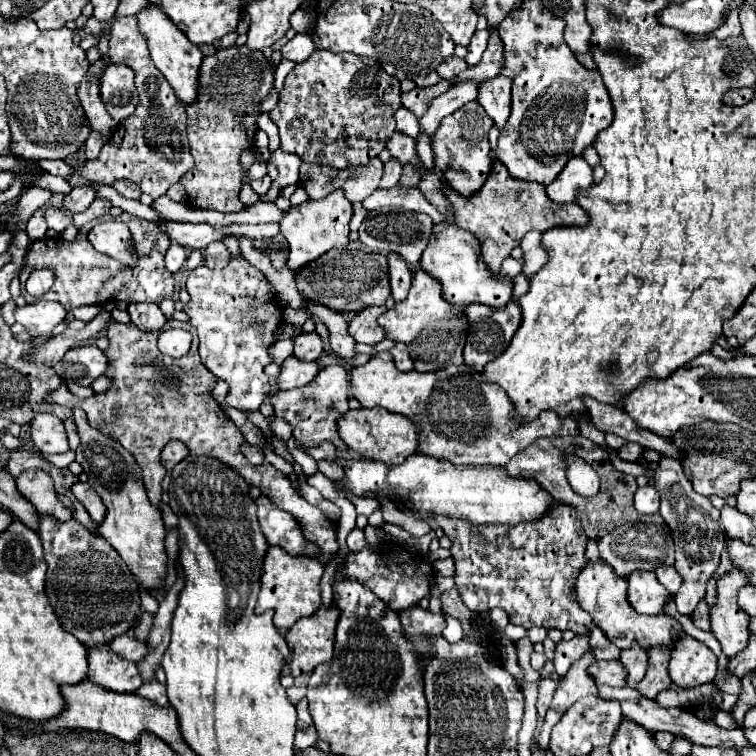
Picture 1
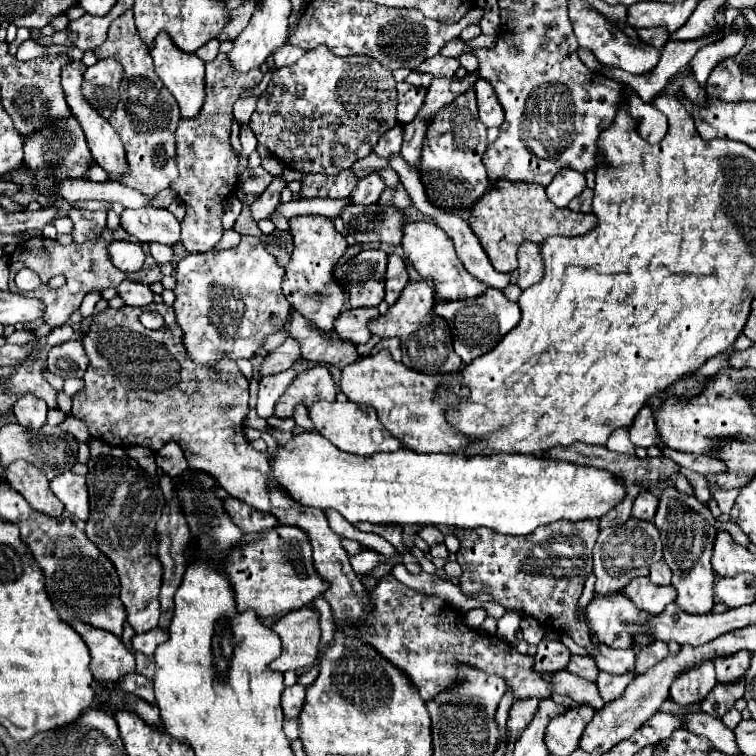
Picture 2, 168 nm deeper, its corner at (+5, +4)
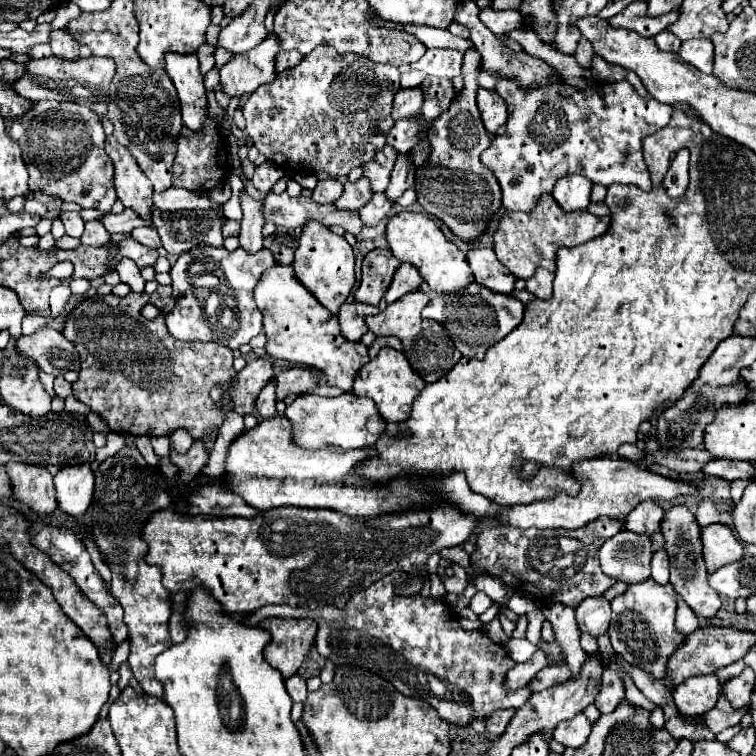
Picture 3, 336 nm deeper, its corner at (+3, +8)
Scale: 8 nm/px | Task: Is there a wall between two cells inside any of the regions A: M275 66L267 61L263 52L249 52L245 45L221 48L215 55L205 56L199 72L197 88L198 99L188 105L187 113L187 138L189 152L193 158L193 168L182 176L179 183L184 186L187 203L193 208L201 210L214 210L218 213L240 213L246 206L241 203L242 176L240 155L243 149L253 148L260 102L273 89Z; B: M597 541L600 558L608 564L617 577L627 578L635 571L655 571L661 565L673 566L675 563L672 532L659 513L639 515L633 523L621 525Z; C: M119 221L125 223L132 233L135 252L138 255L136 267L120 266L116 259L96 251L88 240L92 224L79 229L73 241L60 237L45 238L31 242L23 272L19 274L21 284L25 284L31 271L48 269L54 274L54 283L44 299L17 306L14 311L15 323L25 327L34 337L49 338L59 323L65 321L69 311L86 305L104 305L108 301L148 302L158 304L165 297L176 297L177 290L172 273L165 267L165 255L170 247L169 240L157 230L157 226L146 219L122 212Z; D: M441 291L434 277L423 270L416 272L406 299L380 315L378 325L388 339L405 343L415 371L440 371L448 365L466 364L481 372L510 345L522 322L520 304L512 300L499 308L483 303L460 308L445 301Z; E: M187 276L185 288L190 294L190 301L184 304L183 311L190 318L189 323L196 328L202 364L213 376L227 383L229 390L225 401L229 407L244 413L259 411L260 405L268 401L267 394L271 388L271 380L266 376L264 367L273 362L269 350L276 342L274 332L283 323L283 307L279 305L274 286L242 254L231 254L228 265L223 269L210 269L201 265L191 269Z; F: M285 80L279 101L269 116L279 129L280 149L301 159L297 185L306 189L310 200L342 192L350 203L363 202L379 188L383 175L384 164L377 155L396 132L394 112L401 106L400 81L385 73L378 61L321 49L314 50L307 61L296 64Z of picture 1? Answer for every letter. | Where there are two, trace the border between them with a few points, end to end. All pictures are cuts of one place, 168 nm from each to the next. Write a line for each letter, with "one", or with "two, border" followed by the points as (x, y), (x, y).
A: one
B: one
C: two, border (44, 299), (56, 301), (68, 311)
D: two, border (463, 308), (463, 314), (468, 324), (462, 350), (464, 363)
E: one
F: two, border (376, 156), (365, 164), (345, 169), (332, 168), (305, 161), (301, 162)

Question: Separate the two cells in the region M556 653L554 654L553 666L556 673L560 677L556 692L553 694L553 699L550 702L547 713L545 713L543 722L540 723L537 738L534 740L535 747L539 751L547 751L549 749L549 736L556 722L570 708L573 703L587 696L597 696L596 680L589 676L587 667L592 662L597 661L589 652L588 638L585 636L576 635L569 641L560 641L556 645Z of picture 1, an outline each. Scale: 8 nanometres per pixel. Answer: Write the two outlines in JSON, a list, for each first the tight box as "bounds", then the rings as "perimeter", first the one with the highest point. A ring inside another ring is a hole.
[{"bounds":[553,635,589,678],"perimeter":[[[576,635],[569,641],[560,641],[556,645],[553,666],[560,678],[568,674],[575,661],[579,661],[586,652],[589,652],[588,638]]]},{"bounds":[534,652,597,751],"perimeter":[[[586,652],[579,661],[571,665],[568,674],[559,679],[556,692],[550,702],[547,713],[545,713],[543,722],[540,723],[537,738],[534,740],[535,747],[539,751],[549,749],[549,736],[556,722],[570,708],[573,703],[587,696],[597,696],[596,680],[589,676],[587,667],[592,662],[597,661],[592,653]]]}]

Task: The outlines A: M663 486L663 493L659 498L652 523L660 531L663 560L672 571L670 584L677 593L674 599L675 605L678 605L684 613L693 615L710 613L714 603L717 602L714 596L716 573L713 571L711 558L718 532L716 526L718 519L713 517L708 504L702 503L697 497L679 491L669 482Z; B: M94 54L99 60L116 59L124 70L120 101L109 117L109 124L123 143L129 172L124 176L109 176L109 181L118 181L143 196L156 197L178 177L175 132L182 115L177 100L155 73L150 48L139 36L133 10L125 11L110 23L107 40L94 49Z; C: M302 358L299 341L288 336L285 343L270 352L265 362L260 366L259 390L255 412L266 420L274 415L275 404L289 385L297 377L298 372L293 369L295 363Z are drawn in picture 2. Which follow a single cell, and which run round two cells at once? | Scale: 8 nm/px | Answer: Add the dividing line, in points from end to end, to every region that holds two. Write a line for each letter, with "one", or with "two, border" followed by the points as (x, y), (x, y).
A: one
B: one
C: two, border (292, 368), (276, 372), (261, 376)

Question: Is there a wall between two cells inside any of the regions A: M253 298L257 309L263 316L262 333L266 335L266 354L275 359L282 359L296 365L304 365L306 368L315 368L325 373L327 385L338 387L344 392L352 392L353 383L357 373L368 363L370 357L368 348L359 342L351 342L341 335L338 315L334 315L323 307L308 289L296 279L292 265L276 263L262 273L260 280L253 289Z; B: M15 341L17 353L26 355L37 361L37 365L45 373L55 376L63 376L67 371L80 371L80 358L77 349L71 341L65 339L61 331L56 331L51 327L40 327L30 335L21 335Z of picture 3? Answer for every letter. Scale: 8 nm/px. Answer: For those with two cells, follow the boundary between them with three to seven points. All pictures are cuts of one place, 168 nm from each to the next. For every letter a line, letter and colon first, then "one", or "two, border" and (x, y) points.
A: one
B: one

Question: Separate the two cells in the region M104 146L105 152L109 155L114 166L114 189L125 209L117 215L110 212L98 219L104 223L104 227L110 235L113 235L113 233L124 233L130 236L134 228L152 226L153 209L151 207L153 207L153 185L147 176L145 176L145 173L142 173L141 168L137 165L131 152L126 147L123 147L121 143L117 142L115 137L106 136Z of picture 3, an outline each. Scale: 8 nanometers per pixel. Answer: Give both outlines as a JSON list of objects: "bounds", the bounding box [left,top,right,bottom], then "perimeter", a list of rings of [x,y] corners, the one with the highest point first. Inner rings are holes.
[{"bounds":[105,136,153,218],"perimeter":[[[106,136],[105,152],[114,166],[114,189],[125,208],[135,211],[140,218],[153,217],[153,185],[142,173],[131,152],[117,139]]]},{"bounds":[98,208,152,236],"perimeter":[[[125,208],[122,213],[118,213],[117,215],[110,212],[98,219],[104,223],[104,227],[110,235],[113,235],[113,233],[124,233],[130,236],[134,228],[152,226],[152,220],[140,218],[135,211],[128,208]]]}]

